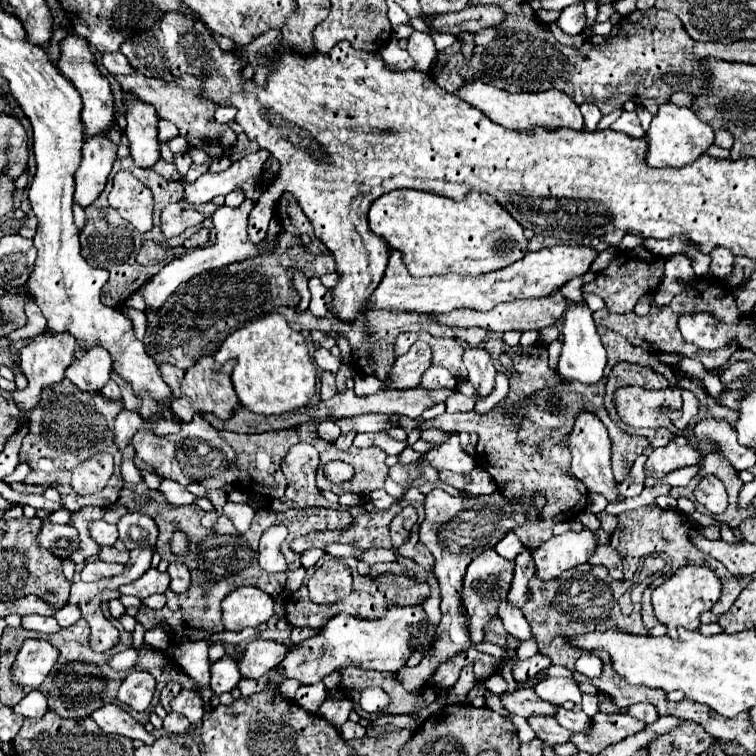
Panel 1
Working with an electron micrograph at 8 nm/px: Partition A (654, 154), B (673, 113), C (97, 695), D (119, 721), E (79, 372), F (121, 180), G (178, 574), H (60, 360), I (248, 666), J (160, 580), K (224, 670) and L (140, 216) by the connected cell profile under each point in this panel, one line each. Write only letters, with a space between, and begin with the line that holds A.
A B
C
D
E
F L
G
H
I
J
K

